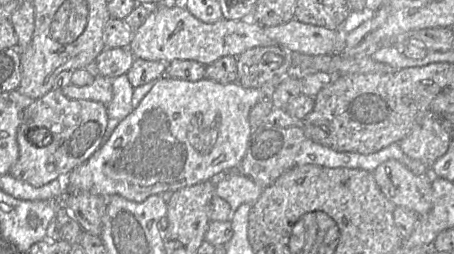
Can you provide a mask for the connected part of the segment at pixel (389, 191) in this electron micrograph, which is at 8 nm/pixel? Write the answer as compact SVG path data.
M387 160L380 164L373 172L375 181L383 194L395 206L407 208L417 215L430 210L433 204L432 175L416 175L404 164L397 160Z

